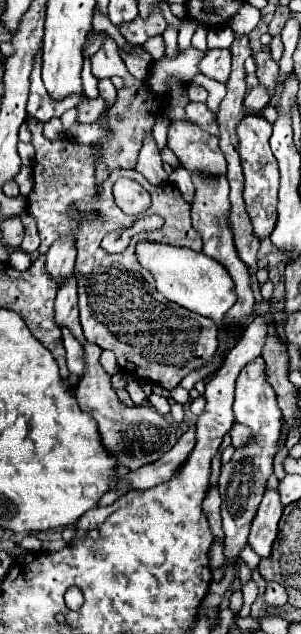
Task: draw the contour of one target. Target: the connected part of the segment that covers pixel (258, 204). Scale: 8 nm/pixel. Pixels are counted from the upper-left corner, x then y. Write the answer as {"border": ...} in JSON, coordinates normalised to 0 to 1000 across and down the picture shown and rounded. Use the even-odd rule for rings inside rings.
{"border":[[[811,183],[791,196],[791,227],[797,227],[797,249],[804,249],[804,268],[811,268],[811,322],[817,334],[837,350],[844,372],[890,375],[897,363],[910,363],[917,350],[917,322],[924,322],[924,256],[897,237],[897,211],[904,196],[870,183]]]}

